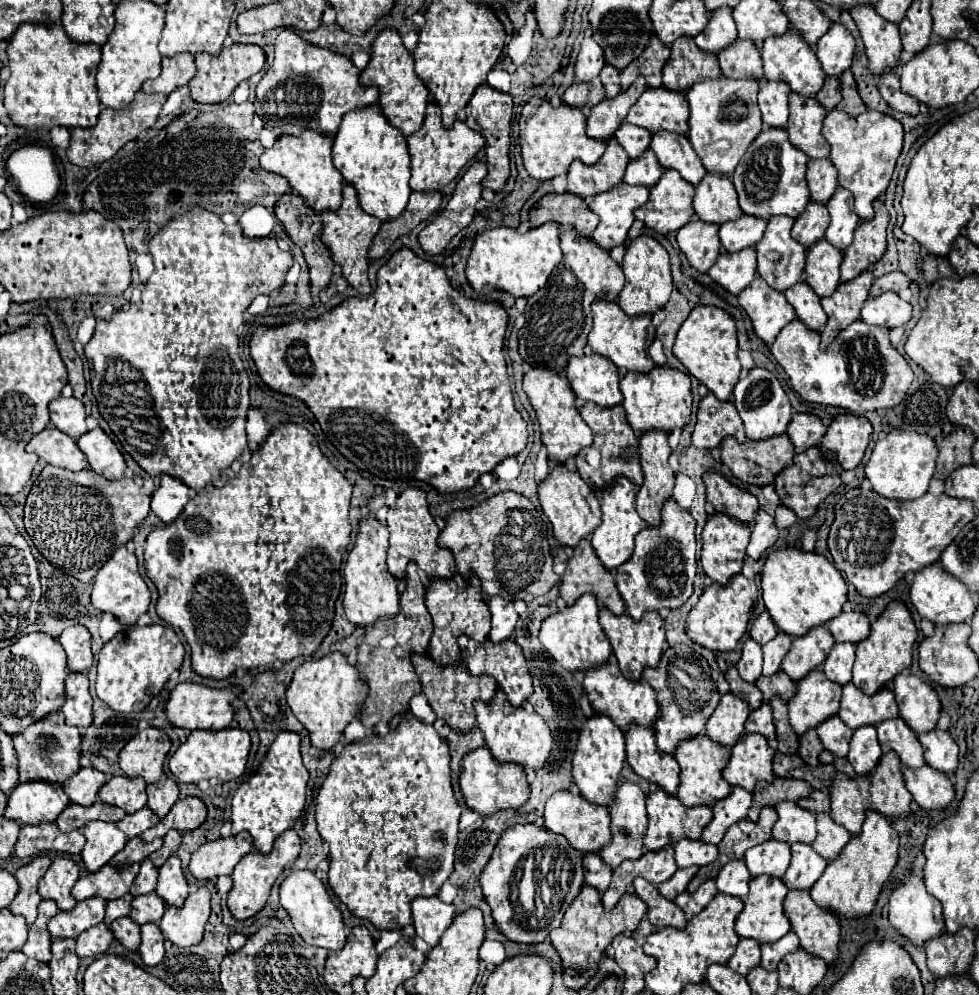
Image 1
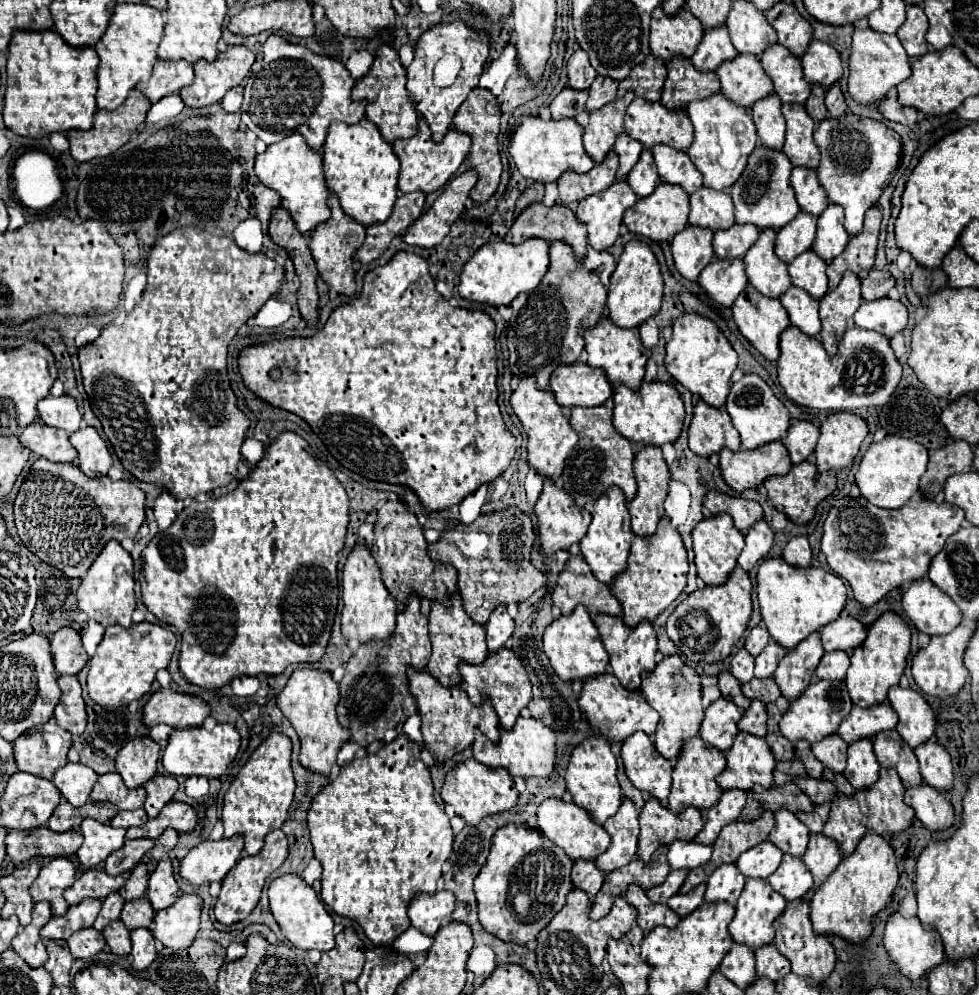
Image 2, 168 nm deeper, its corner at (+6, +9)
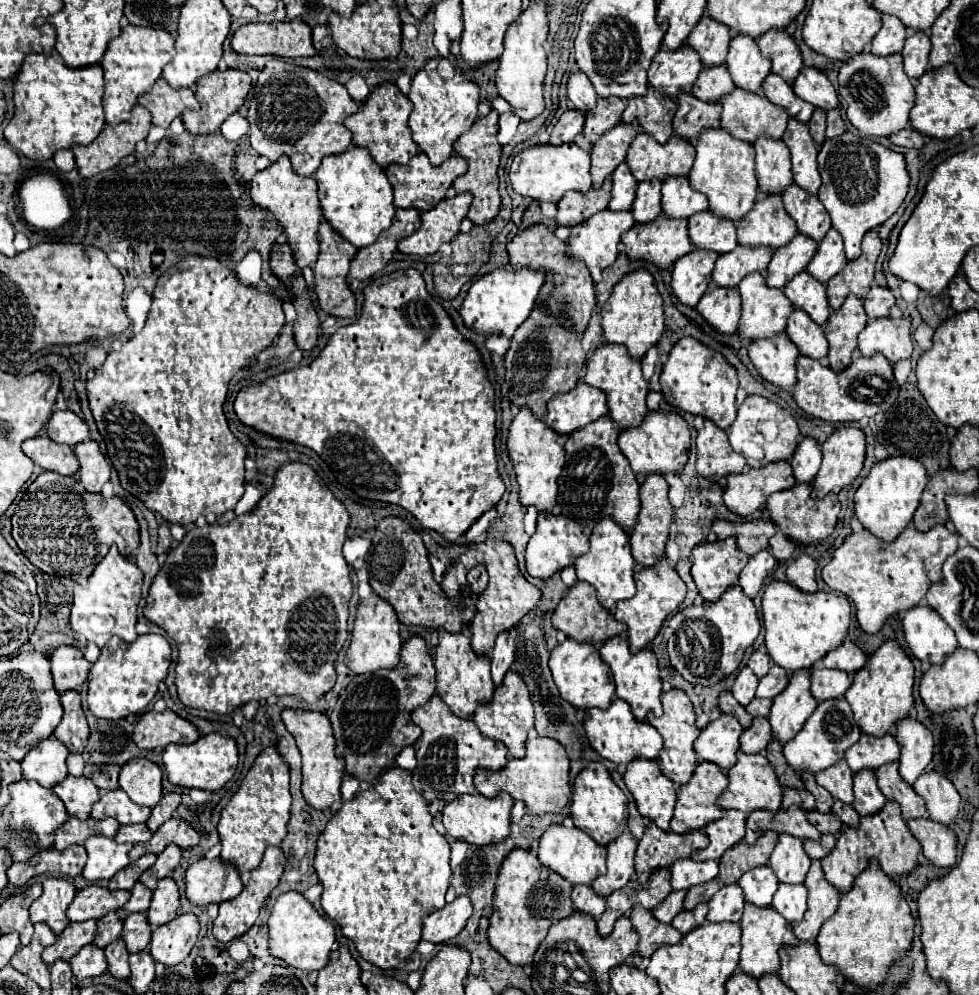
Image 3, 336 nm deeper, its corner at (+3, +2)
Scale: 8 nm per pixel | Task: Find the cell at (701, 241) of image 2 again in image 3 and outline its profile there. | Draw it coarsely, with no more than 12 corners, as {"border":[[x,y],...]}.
{"border":[[695,248],[673,264],[671,288],[697,306],[711,282],[715,252]]}

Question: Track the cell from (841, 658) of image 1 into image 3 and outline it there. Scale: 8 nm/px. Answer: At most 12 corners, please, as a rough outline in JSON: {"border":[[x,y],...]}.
{"border":[[813,668],[815,700],[839,698],[851,680],[847,672]]}

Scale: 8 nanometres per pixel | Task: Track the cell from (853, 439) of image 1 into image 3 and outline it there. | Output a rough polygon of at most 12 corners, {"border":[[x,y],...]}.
{"border":[[835,430],[823,442],[813,498],[839,492],[861,472],[865,432]]}

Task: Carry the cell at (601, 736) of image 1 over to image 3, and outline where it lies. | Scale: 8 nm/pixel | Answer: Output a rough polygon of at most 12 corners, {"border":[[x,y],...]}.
{"border":[[603,762],[575,778],[571,816],[595,842],[627,830],[627,796]]}

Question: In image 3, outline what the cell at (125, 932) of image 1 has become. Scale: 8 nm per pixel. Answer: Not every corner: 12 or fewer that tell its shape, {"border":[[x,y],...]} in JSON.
{"border":[[123,940],[105,948],[109,974],[129,978],[129,952]]}

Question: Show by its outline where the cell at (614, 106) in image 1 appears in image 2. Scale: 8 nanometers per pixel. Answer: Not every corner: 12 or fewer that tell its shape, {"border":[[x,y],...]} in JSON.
{"border":[[626,93],[590,115],[584,151],[596,163],[624,131],[634,97]]}

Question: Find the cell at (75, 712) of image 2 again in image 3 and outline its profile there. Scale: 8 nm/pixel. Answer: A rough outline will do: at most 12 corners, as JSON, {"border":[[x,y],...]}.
{"border":[[77,690],[61,694],[65,716],[55,736],[69,752],[83,752],[89,726]]}

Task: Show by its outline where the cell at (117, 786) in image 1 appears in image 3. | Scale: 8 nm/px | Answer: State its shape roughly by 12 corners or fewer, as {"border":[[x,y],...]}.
{"border":[[115,788],[91,810],[93,820],[147,822],[151,808],[137,806]]}

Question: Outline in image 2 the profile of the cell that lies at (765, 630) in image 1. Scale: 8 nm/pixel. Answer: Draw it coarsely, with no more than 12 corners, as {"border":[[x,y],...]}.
{"border":[[764,623],[754,627],[744,643],[758,657],[770,643]]}

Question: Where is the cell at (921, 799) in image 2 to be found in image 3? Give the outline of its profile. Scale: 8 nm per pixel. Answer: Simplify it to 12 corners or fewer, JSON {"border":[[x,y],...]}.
{"border":[[907,820],[935,866],[951,868],[957,836],[935,820]]}

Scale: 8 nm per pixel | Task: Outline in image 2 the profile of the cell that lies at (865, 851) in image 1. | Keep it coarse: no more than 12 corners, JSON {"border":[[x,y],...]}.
{"border":[[866,833],[816,891],[816,935],[864,943],[898,885],[890,843]]}

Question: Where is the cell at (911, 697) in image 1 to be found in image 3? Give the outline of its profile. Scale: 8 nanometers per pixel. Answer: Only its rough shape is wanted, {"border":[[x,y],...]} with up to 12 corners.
{"border":[[899,720],[899,772],[913,784],[933,758],[933,732]]}

